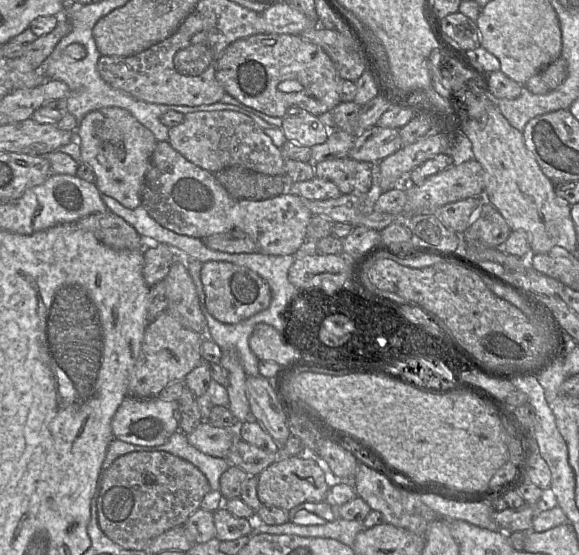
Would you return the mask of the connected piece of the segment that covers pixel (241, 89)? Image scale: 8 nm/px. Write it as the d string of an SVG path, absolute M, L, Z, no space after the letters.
M261 33L230 44L216 63L215 77L226 93L242 104L271 117L284 118L291 107L301 108L314 116L331 112L340 102L340 78L328 54L299 35Z

